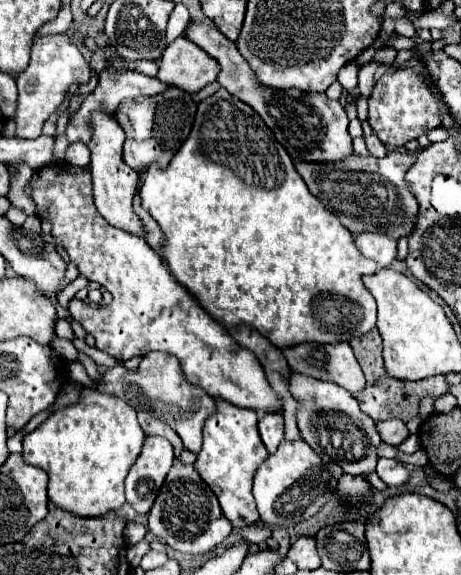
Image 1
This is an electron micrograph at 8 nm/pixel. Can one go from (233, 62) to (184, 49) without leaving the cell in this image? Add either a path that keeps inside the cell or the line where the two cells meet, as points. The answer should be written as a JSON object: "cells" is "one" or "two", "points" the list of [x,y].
{"cells":"two","points":[[183,35],[202,48],[204,52],[210,54],[214,60],[218,61],[221,70],[217,81]]}

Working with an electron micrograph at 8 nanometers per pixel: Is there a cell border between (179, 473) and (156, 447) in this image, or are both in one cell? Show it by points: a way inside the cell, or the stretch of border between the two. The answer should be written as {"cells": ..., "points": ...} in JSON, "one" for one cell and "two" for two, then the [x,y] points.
{"cells":"two","points":[[145,436],[166,438],[174,449],[172,467],[148,515]]}

